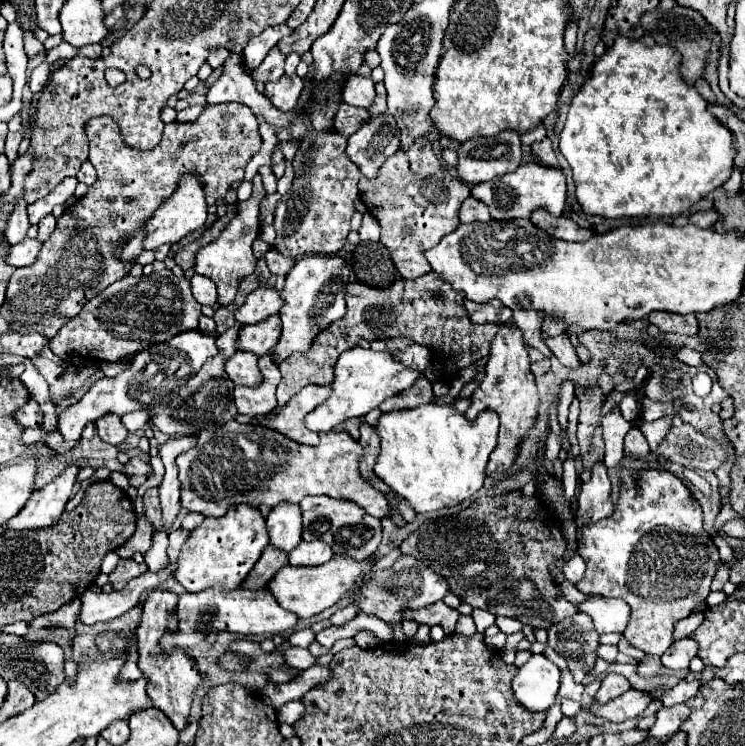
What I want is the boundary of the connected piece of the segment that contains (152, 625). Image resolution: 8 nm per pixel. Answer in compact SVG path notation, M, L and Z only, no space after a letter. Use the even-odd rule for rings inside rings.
M151 590L143 602L143 620L137 628L137 646L139 646L139 668L149 678L147 696L153 700L153 706L169 716L177 730L187 728L187 714L191 710L193 692L203 684L201 674L195 670L195 660L189 658L183 650L175 650L171 656L163 654L159 648L159 638L171 628L177 628L173 608L177 604L177 594L169 590Z

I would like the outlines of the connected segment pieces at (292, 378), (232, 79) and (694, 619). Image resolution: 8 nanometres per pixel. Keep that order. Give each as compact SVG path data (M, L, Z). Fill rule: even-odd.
M429 272L415 280L397 280L389 288L373 288L363 282L349 282L347 286L347 314L323 330L307 354L293 354L287 360L279 362L281 382L277 386L277 406L283 408L293 394L297 394L307 384L329 386L333 382L333 366L341 352L355 348L361 338L387 340L387 338L409 338L421 346L427 346L431 352L431 366L439 376L439 382L451 384L459 378L459 372L477 360L483 354L489 354L491 342L499 330L495 324L473 324L467 318L463 306L465 294L447 286L439 274Z
M231 54L231 58L223 66L223 76L209 88L207 104L223 104L223 102L241 102L247 104L255 114L261 114L273 128L289 128L291 120L299 114L297 110L281 112L275 110L261 92L257 92L255 82L249 78L247 70L243 68L241 54Z
M693 612L693 614L689 614L689 618L679 620L673 630L673 643L685 638L685 636L691 636L691 632L699 626L701 620L703 620L703 612Z

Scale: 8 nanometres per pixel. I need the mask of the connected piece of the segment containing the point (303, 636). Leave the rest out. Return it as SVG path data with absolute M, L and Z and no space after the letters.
M311 629L296 631L288 638L292 646L299 646L302 648L308 648L314 640L315 634Z

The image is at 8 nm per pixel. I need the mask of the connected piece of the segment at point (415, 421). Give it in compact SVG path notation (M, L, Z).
M429 402L413 410L383 414L375 430L381 436L381 452L373 466L375 476L421 514L457 506L483 486L489 454L497 446L499 418L485 410L475 422L469 422L453 406Z

